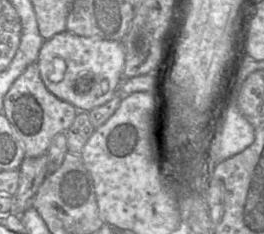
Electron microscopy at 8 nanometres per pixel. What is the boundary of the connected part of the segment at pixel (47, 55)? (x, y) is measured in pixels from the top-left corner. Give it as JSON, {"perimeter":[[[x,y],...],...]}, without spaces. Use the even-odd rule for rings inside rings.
{"perimeter":[[[64,31],[44,41],[37,63],[40,77],[52,94],[75,108],[89,112],[111,100],[119,88],[125,64],[125,50],[123,42],[82,37]],[[51,71],[63,74],[61,81],[56,83],[51,81],[49,78]],[[104,79],[109,82],[106,92],[102,92],[100,87]]]}

